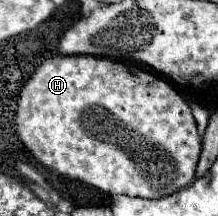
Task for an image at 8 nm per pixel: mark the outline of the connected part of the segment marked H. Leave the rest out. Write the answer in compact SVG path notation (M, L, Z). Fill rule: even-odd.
M96 56L44 60L20 90L16 134L46 168L106 194L148 200L192 184L202 150L188 101L166 78Z

